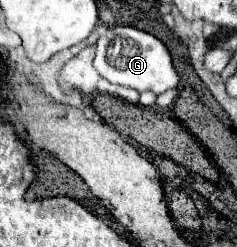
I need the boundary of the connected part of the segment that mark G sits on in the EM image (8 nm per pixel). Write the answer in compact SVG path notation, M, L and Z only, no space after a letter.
M108 27L106 33L98 37L94 69L110 83L136 89L139 93L152 91L160 95L168 89L176 89L178 85L178 75L174 71L172 57L166 45L154 35L136 27Z

